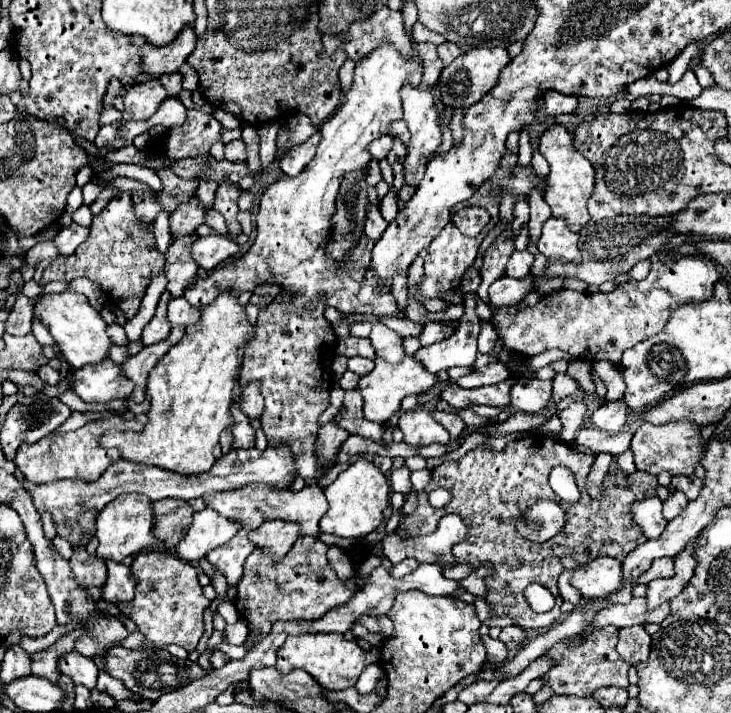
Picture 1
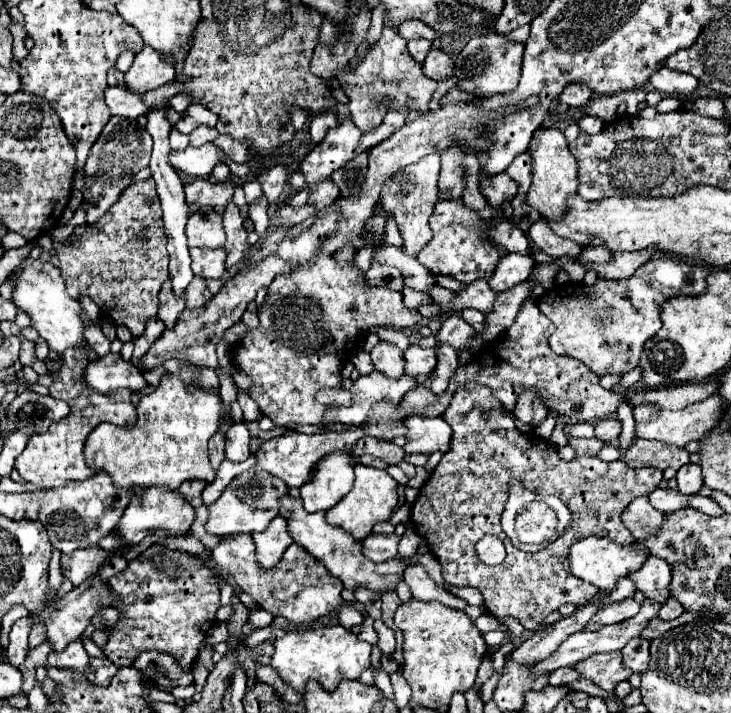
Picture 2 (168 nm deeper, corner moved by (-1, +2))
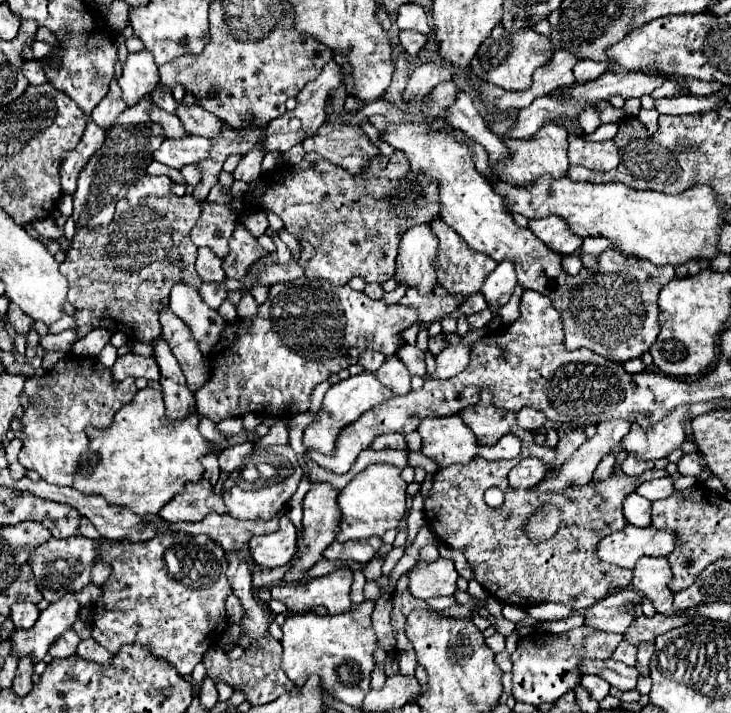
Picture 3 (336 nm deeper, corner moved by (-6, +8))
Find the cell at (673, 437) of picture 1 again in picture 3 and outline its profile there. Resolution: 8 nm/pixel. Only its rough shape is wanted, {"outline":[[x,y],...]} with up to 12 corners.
{"outline":[[635,456],[623,460],[621,470],[639,476],[651,468],[665,468],[667,458],[641,462]]}

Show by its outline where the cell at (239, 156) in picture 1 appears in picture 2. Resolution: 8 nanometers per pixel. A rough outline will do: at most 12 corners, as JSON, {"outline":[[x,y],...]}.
{"outline":[[210,142],[170,152],[170,166],[194,178],[208,178],[220,162]]}

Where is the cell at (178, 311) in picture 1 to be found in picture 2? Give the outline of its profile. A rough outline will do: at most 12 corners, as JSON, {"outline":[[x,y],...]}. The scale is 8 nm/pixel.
{"outline":[[204,278],[188,284],[186,308],[206,306],[212,300]]}

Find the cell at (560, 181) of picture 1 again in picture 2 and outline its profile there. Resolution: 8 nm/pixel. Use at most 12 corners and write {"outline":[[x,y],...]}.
{"outline":[[558,128],[532,136],[526,202],[560,220],[576,194],[578,162]]}

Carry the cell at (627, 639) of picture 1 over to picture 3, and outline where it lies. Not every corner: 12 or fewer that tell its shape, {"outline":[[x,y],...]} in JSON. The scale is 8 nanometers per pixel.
{"outline":[[649,642],[639,644],[637,670],[649,674],[649,660],[655,650]]}

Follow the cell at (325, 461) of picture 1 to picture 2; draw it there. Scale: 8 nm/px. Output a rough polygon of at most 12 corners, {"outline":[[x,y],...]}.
{"outline":[[352,456],[316,462],[300,488],[304,510],[330,510],[354,482]]}

